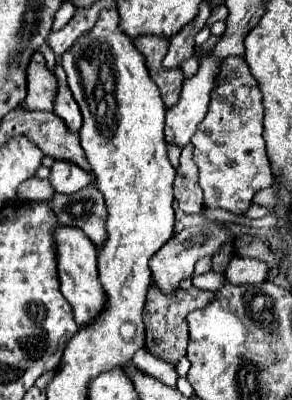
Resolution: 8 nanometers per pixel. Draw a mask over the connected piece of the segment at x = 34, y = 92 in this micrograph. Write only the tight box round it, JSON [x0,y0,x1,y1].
[21,50,57,110]

